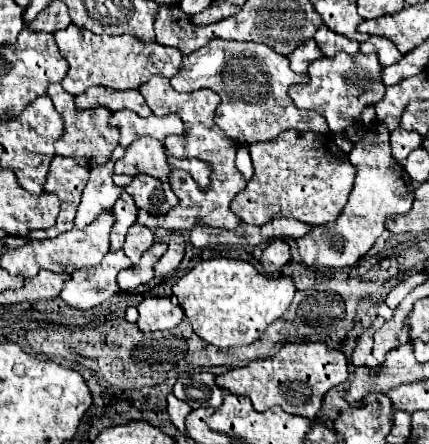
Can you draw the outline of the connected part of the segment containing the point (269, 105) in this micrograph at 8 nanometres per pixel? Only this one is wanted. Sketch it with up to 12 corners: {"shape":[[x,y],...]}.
{"shape":[[212,39],[170,81],[222,103],[240,145],[286,129],[330,135],[288,95],[308,75],[264,43]]}

